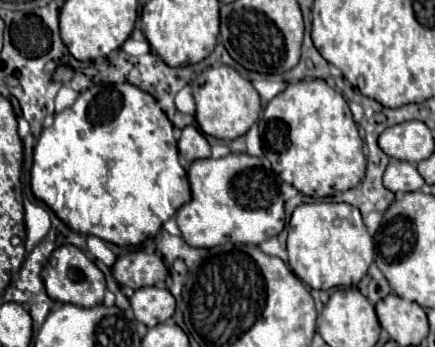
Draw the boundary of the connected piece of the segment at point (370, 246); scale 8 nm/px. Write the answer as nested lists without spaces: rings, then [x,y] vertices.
[[[303,203],[289,221],[289,265],[311,289],[351,287],[361,281],[375,258],[375,243],[357,207],[347,203]]]

